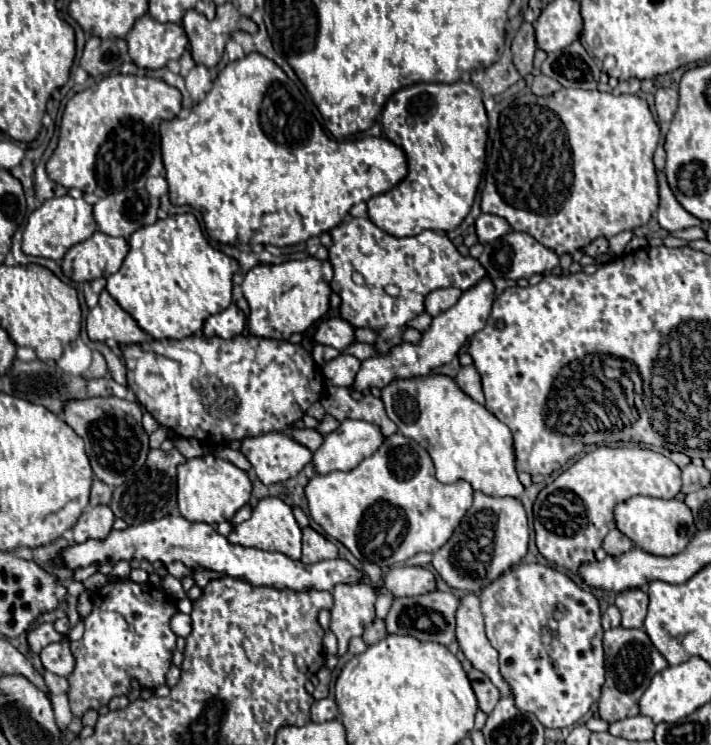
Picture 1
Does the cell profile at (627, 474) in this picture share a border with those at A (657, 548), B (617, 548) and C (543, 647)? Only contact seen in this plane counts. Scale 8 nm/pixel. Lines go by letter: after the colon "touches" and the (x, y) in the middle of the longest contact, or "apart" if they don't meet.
A: touches (633, 496)
B: touches (606, 535)
C: touches (556, 565)

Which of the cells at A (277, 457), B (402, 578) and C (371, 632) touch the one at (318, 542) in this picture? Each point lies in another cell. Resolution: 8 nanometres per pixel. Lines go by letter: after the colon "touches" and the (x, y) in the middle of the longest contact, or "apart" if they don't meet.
A: apart
B: apart
C: apart

